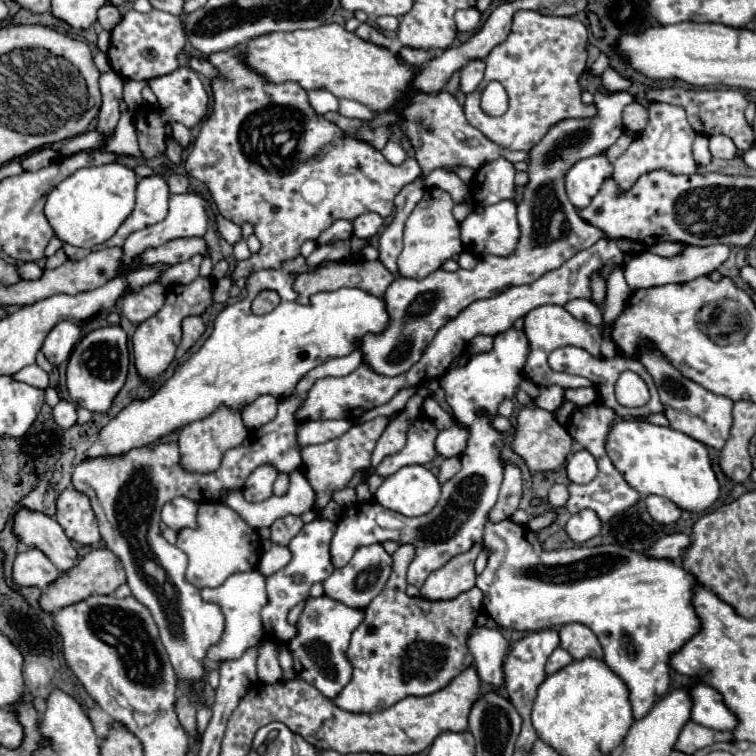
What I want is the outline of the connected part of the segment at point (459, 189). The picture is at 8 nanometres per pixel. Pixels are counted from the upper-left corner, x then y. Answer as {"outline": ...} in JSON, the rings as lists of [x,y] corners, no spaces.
{"outline":[[[434,170],[422,182],[426,188],[442,188],[450,192],[454,204],[464,202],[464,196],[468,194],[468,184],[464,184],[454,172],[448,172],[448,170]]]}

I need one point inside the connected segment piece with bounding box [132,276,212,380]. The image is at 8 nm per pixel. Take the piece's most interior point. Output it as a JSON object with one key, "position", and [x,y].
{"position":[155,341]}

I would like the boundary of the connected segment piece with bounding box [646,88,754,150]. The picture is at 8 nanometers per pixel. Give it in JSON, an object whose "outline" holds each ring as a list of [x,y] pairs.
{"outline":[[[664,88],[664,90],[648,90],[648,102],[666,102],[674,106],[682,106],[688,114],[692,128],[698,134],[726,134],[734,140],[740,150],[748,150],[754,146],[752,126],[744,118],[744,110],[748,106],[746,96],[734,88],[712,88],[712,90],[686,90],[686,88]]]}

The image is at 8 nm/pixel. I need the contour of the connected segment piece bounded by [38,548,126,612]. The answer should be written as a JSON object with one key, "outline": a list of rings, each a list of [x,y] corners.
{"outline":[[[96,548],[96,550],[90,550],[86,556],[82,556],[74,568],[70,568],[58,580],[54,580],[48,586],[48,590],[40,594],[38,602],[44,612],[56,612],[60,608],[76,604],[94,594],[114,594],[116,588],[122,584],[126,584],[126,574],[120,560],[108,548]]]}

